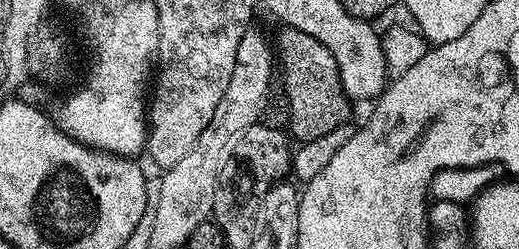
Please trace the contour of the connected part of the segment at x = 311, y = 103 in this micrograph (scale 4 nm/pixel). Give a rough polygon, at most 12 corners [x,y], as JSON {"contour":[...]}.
{"contour":[[283,26],[274,37],[290,135],[321,138],[353,108],[337,58]]}

